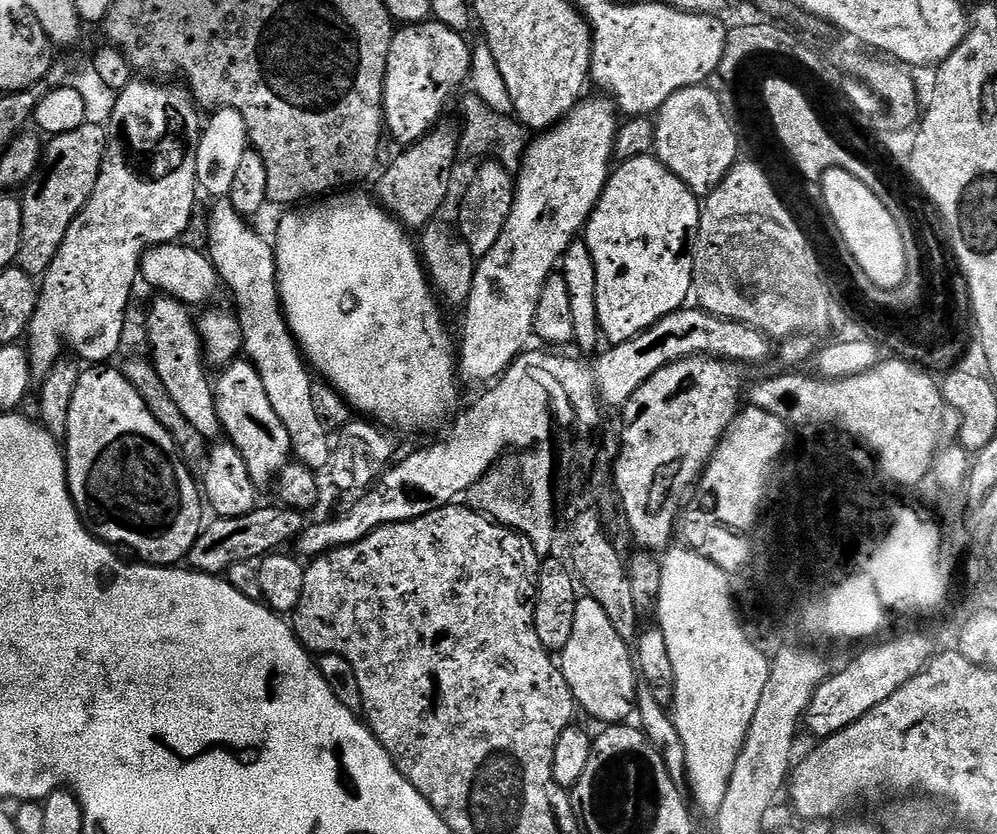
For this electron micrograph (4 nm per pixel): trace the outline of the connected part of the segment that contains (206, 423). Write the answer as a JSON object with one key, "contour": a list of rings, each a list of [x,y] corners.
{"contour":[[[160,294],[155,298],[157,300],[148,312],[148,344],[152,347],[150,359],[156,365],[158,378],[162,378],[162,386],[166,386],[170,398],[174,398],[174,403],[190,421],[190,426],[194,426],[194,430],[198,430],[205,441],[215,441],[222,432],[216,405],[216,389],[210,376],[208,380],[209,369],[206,367],[197,321],[194,316],[192,320],[188,313],[191,312],[189,305],[173,296]]]}

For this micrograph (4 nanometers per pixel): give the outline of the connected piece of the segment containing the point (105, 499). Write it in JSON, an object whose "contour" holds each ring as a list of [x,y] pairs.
{"contour":[[[92,366],[81,371],[70,402],[66,463],[72,501],[80,512],[80,519],[88,525],[88,531],[104,543],[137,552],[145,564],[179,565],[202,531],[200,519],[205,509],[197,477],[184,465],[174,438],[162,430],[158,418],[150,414],[146,402],[142,402],[138,390],[134,390],[123,371],[119,367],[108,367],[112,366]]]}

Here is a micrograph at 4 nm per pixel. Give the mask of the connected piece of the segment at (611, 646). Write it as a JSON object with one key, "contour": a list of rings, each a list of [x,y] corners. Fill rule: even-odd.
{"contour":[[[590,598],[577,599],[574,634],[570,634],[570,642],[566,642],[563,652],[559,653],[558,667],[582,712],[601,720],[601,725],[616,726],[633,715],[638,679],[634,656],[598,602]]]}

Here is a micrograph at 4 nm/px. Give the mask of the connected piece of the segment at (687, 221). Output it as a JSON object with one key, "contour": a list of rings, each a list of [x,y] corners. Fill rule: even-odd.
{"contour":[[[655,155],[625,160],[609,175],[608,184],[600,195],[600,201],[596,203],[592,217],[589,218],[582,233],[582,239],[588,245],[590,254],[594,258],[594,266],[598,270],[598,322],[600,323],[603,339],[605,341],[609,340],[607,342],[609,345],[624,344],[626,341],[634,339],[635,336],[642,334],[662,318],[674,314],[679,308],[685,307],[689,303],[690,297],[693,295],[692,271],[694,270],[694,258],[692,254],[696,246],[696,231],[700,228],[701,207],[702,204],[698,197],[670,170],[666,170],[666,166],[662,166],[662,162],[656,159]]]}

